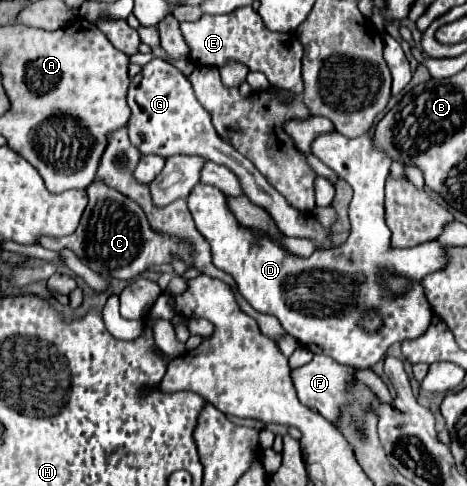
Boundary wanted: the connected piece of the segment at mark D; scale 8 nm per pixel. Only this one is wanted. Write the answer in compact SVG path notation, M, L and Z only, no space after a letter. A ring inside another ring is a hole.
M337 132L323 134L323 136L315 138L311 148L319 160L323 160L329 168L333 168L339 174L339 178L343 178L353 188L353 200L349 204L351 234L349 234L347 242L341 244L339 248L335 248L331 252L313 252L309 258L297 258L293 254L285 254L285 250L281 250L271 240L267 240L259 234L253 234L249 228L241 226L227 206L227 196L211 184L195 186L195 190L187 198L189 212L195 220L197 230L211 244L213 264L235 278L237 290L257 312L277 316L283 330L287 334L295 336L301 342L301 346L305 346L313 354L327 354L335 362L347 364L347 366L373 368L385 356L385 348L389 348L396 342L416 339L429 328L433 312L429 310L429 304L421 290L421 280L427 274L447 266L447 246L441 242L427 242L427 244L419 244L419 246L403 248L403 250L399 250L399 248L393 250L389 246L389 228L385 224L385 208L383 208L383 186L385 186L385 178L389 174L389 166L393 160L385 152L381 152L373 146L371 132L367 132L359 138L345 138ZM379 268L385 268L389 272L397 272L397 274L409 278L411 280L409 294L405 294L405 298L397 298L397 302L389 302L389 298L381 298L381 282L379 282L379 274L377 274ZM365 306L377 306L377 310L381 310L381 316L385 318L385 326L377 334L365 334L357 326Z

